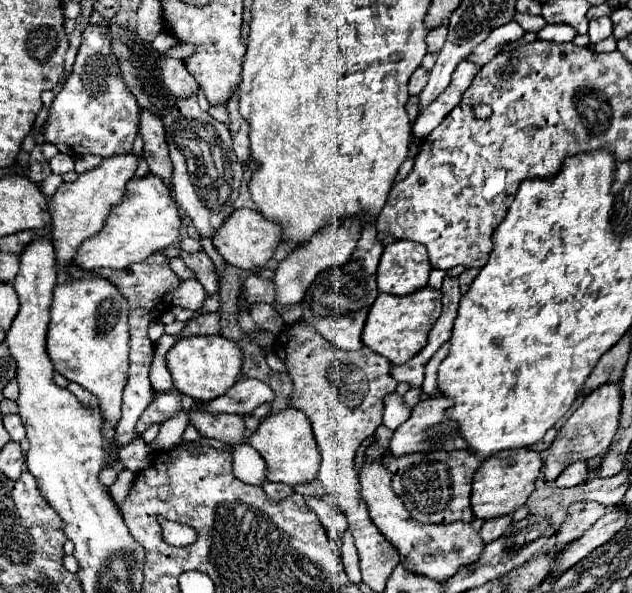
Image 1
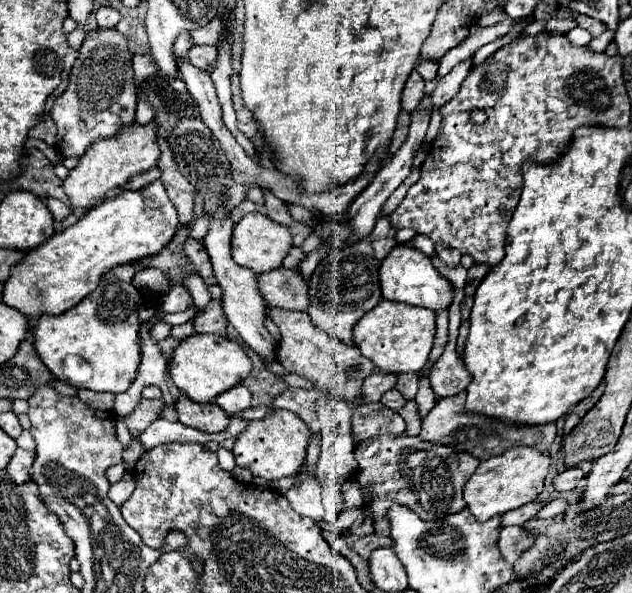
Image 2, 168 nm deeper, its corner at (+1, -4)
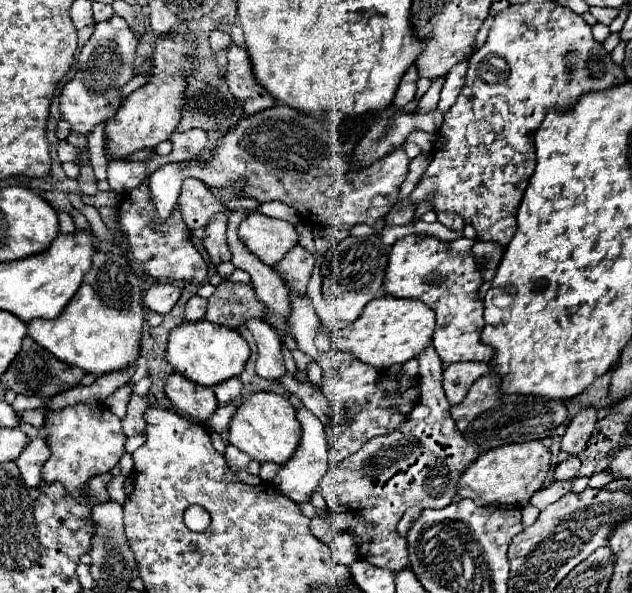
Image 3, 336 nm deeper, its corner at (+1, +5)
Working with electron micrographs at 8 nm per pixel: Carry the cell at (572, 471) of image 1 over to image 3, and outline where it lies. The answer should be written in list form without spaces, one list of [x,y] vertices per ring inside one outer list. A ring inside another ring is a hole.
[[[568,456],[564,462],[560,462],[554,470],[556,480],[574,480],[580,470],[580,458],[578,456]]]

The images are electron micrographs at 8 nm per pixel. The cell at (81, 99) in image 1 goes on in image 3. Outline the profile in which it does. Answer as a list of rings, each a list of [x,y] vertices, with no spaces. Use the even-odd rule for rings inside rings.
[[[116,14],[94,26],[94,34],[78,54],[78,68],[74,70],[72,80],[68,80],[60,92],[60,116],[70,124],[72,134],[88,136],[94,126],[116,114],[122,102],[122,88],[134,76],[136,46],[138,40],[134,32]]]

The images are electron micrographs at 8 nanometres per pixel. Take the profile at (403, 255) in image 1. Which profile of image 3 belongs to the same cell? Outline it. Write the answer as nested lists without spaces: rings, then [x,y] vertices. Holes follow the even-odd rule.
[[[404,236],[392,244],[384,274],[384,290],[390,296],[422,300],[436,312],[436,332],[432,344],[442,362],[490,360],[490,348],[480,342],[480,330],[484,324],[482,302],[476,296],[480,284],[482,278],[472,252],[448,256],[446,244],[432,236]]]

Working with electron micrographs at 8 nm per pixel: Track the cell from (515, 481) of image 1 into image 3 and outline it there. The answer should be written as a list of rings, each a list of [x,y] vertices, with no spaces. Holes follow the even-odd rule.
[[[534,440],[534,442],[518,442],[504,444],[484,452],[460,478],[458,494],[462,498],[472,498],[476,504],[510,504],[510,506],[526,506],[530,496],[542,488],[550,470],[550,450]]]

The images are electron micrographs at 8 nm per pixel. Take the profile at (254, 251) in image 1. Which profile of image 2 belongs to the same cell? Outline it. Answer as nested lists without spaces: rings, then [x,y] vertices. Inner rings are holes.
[[[248,213],[240,219],[240,223],[234,227],[234,235],[232,235],[232,257],[238,265],[244,265],[248,269],[252,269],[256,275],[278,269],[284,261],[284,257],[288,255],[292,247],[292,235],[290,231],[272,221],[270,217],[262,215],[262,213]]]

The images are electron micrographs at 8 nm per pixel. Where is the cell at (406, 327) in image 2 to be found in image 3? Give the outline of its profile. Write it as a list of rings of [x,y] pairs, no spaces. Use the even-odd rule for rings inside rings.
[[[390,294],[374,298],[366,304],[364,312],[350,326],[330,334],[332,344],[338,350],[352,352],[358,360],[386,370],[394,364],[416,358],[432,340],[434,334],[434,310],[412,298],[392,298]]]

